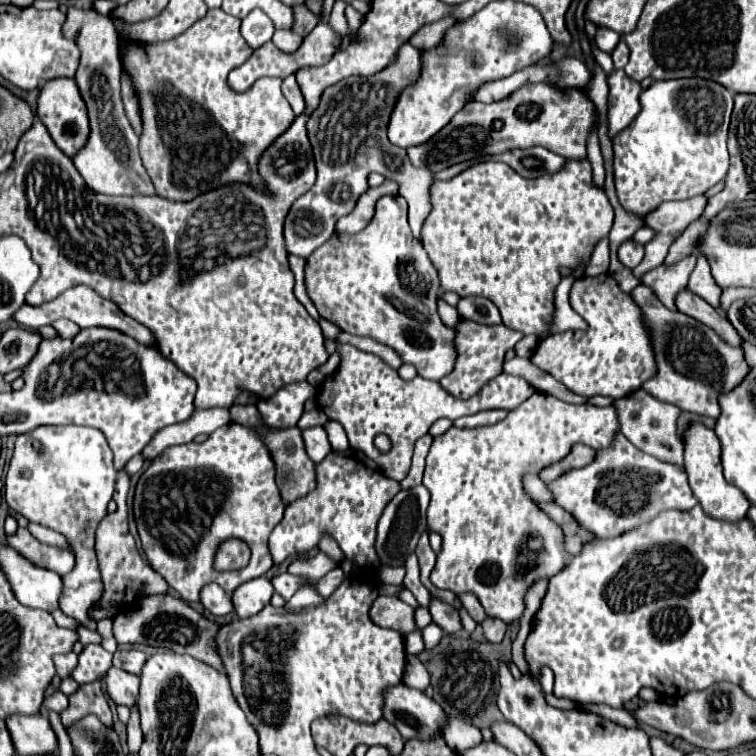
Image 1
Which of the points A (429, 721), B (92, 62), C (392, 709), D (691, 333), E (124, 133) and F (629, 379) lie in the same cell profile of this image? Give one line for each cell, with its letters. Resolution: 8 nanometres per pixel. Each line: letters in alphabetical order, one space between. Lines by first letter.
A C
B E
D
F

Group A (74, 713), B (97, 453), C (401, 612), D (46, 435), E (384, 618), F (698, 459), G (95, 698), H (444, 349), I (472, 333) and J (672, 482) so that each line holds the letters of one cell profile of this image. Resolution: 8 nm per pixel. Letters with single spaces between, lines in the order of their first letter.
A G
B D
C E
F
H
I
J

